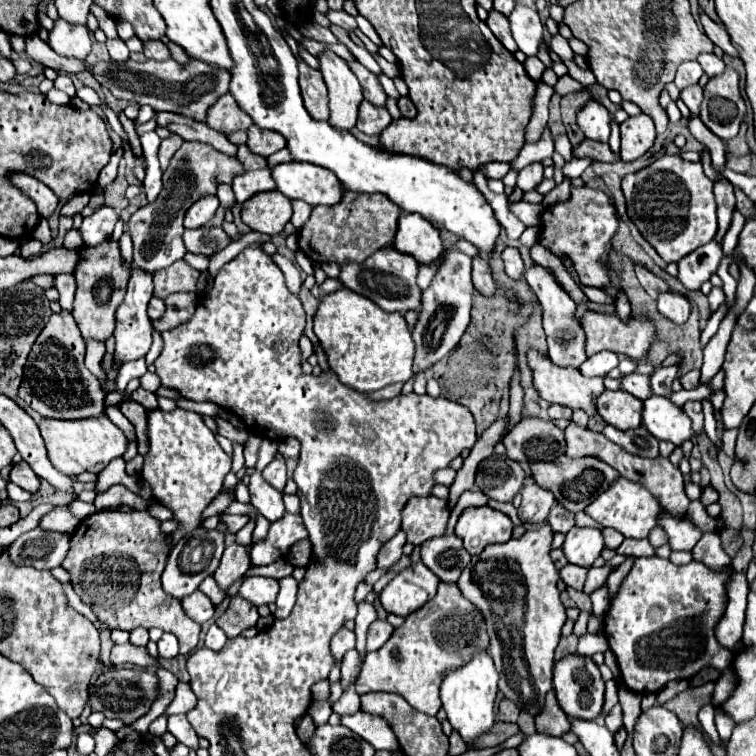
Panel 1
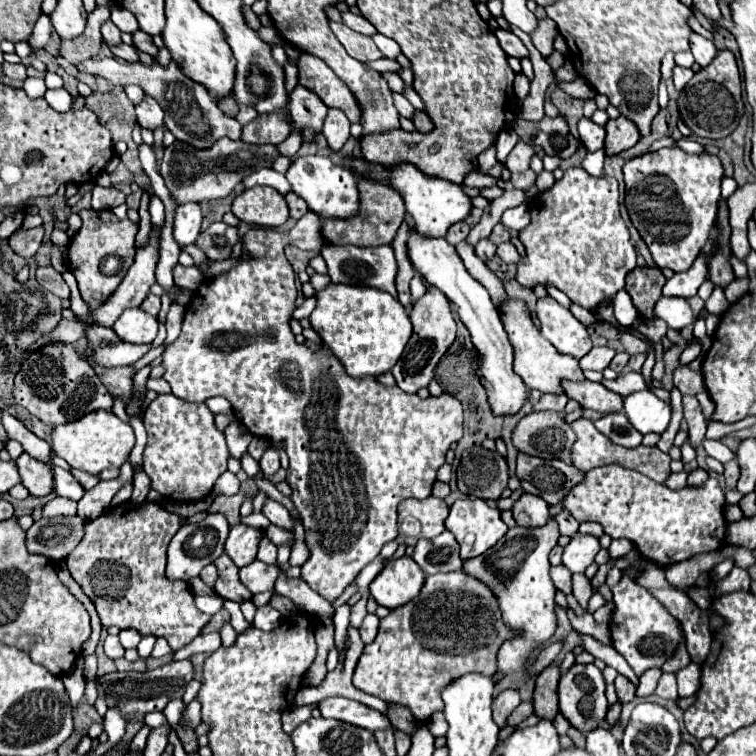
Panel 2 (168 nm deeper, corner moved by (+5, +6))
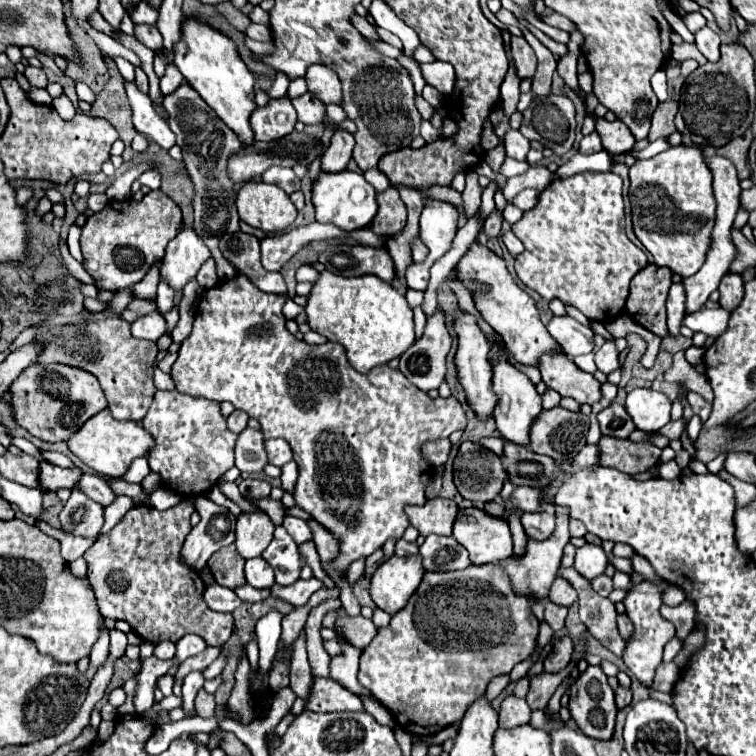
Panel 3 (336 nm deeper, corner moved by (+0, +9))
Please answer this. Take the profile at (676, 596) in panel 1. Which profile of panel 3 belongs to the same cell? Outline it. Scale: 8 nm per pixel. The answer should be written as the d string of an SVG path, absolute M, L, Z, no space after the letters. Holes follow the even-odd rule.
M616 571L614 577L612 577L612 583L616 589L624 589L626 591L626 597L624 597L624 607L626 607L626 615L628 619L632 621L634 625L634 631L630 635L630 639L626 641L626 647L624 647L624 663L628 665L628 669L638 677L638 681L646 687L652 685L652 677L658 669L658 665L662 663L662 651L664 651L664 645L676 635L676 629L674 625L664 619L660 615L660 607L662 607L662 593L652 585L652 583L632 583L632 579L622 573L622 571Z

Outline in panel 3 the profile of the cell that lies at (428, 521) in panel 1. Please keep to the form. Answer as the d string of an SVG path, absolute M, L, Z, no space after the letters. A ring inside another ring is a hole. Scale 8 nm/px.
M434 497L428 499L424 505L404 507L404 513L410 519L410 525L416 527L422 537L428 537L432 533L452 535L452 523L456 519L458 505L452 499Z

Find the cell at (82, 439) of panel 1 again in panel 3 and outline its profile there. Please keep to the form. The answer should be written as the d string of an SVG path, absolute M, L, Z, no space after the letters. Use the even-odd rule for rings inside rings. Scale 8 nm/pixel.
M104 409L98 415L90 417L80 427L80 431L76 431L76 435L68 439L68 449L84 465L88 465L96 473L108 475L108 477L122 477L136 457L142 457L150 451L150 445L154 445L154 443L152 443L152 437L144 431L144 427L140 427L134 421L116 421L110 415L108 409Z

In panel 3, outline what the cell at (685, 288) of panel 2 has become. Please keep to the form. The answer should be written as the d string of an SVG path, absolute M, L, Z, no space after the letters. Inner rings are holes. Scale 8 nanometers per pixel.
M682 281L672 283L670 287L670 295L666 301L666 309L668 309L668 325L670 325L670 335L678 335L680 333L680 325L682 319L686 315L686 291Z

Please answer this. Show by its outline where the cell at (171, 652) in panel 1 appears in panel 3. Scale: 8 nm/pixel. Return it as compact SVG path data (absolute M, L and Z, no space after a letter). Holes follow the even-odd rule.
M164 641L164 643L158 643L158 645L156 645L154 655L156 655L158 659L172 659L172 657L174 657L174 651L176 651L174 643L172 643L172 641Z

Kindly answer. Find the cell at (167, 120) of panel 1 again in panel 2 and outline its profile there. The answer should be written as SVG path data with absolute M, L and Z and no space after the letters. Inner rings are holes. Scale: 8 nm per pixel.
M145 96L139 104L135 104L135 114L139 126L143 128L155 130L157 126L163 126L163 110L159 104L153 102L151 96Z

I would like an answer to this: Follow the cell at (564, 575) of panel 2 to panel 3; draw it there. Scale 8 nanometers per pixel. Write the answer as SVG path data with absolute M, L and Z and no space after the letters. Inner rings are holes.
M558 575L556 581L554 581L554 585L552 585L552 589L550 589L550 601L558 603L558 605L570 607L576 599L578 599L578 595L576 595L574 587L564 577Z

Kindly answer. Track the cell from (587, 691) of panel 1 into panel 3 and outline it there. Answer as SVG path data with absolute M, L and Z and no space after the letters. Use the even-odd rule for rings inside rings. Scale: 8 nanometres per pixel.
M590 665L570 687L570 703L568 709L572 719L580 727L580 731L592 739L610 739L614 733L614 719L616 719L616 703L614 691L608 685L608 677L604 675L600 665Z

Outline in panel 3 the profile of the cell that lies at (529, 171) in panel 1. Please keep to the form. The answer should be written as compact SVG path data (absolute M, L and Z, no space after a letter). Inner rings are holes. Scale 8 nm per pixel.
M508 129L504 135L504 149L508 157L516 161L526 161L526 155L530 151L530 141L518 129Z

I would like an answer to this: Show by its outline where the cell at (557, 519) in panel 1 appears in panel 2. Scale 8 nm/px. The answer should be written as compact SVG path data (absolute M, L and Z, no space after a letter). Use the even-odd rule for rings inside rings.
M561 510L561 512L555 516L555 520L557 520L559 532L561 532L563 536L573 536L573 534L577 532L577 528L579 528L579 522L577 522L571 514L567 514L565 510Z

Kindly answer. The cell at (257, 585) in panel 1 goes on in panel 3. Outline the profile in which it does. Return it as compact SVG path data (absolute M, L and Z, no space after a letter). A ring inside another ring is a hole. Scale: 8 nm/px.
M248 559L246 561L246 581L256 589L268 589L274 585L274 569L262 559Z

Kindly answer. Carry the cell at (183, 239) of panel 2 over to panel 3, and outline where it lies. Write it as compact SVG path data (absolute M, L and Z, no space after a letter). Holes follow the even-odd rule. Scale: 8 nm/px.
M182 223L178 235L168 243L162 261L160 275L170 283L170 287L180 293L180 289L194 277L200 265L210 257L210 249L202 243L202 237L194 227Z

